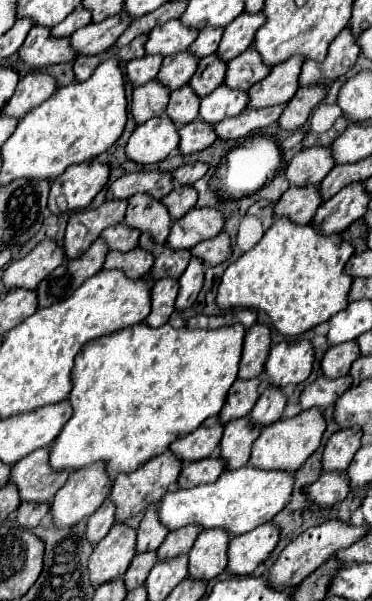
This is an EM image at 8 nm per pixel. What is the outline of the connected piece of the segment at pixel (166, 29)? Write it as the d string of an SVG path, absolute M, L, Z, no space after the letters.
M172 19L150 31L146 53L168 57L186 51L196 41L196 37L198 37L198 29L188 29L180 19Z

